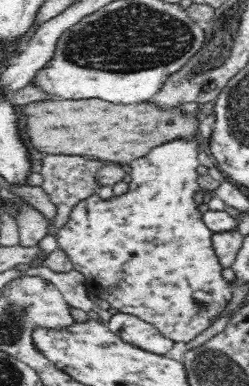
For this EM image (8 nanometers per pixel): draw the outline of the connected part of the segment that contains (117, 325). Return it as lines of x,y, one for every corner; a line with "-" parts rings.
119,312
115,315
106,316
107,326
114,334
124,342
134,347
144,349
146,352
163,355
172,348
175,343
164,336
158,329
140,317

